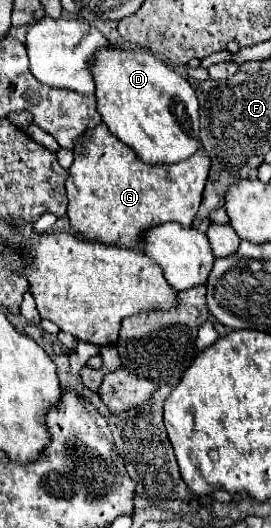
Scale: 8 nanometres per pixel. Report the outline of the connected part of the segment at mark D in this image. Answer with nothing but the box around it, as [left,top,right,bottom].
[94,46,200,166]

